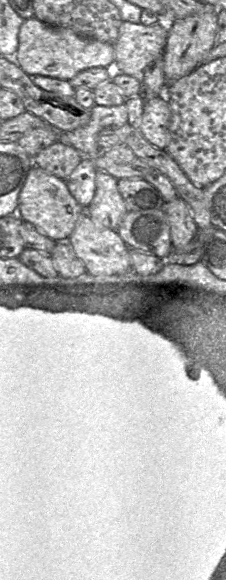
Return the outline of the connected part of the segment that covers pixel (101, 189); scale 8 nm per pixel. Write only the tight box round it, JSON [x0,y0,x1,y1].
[86,170,128,230]

